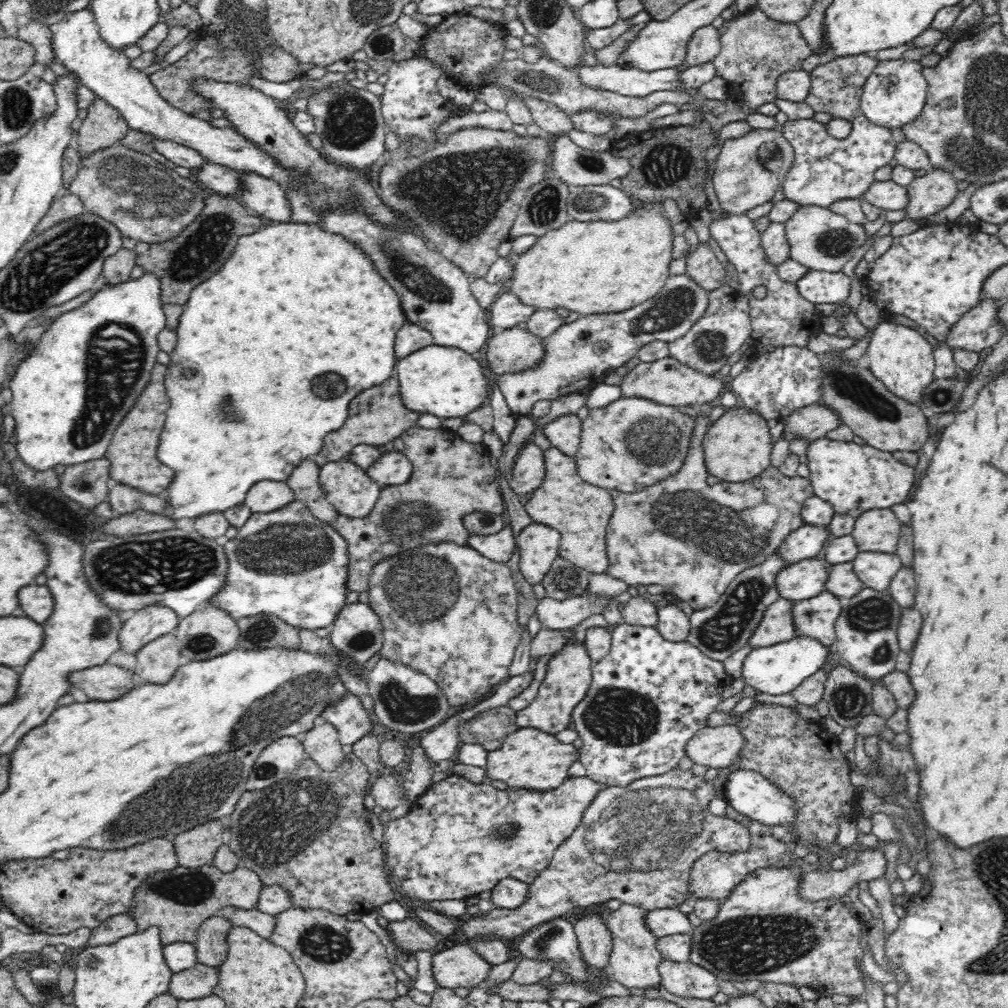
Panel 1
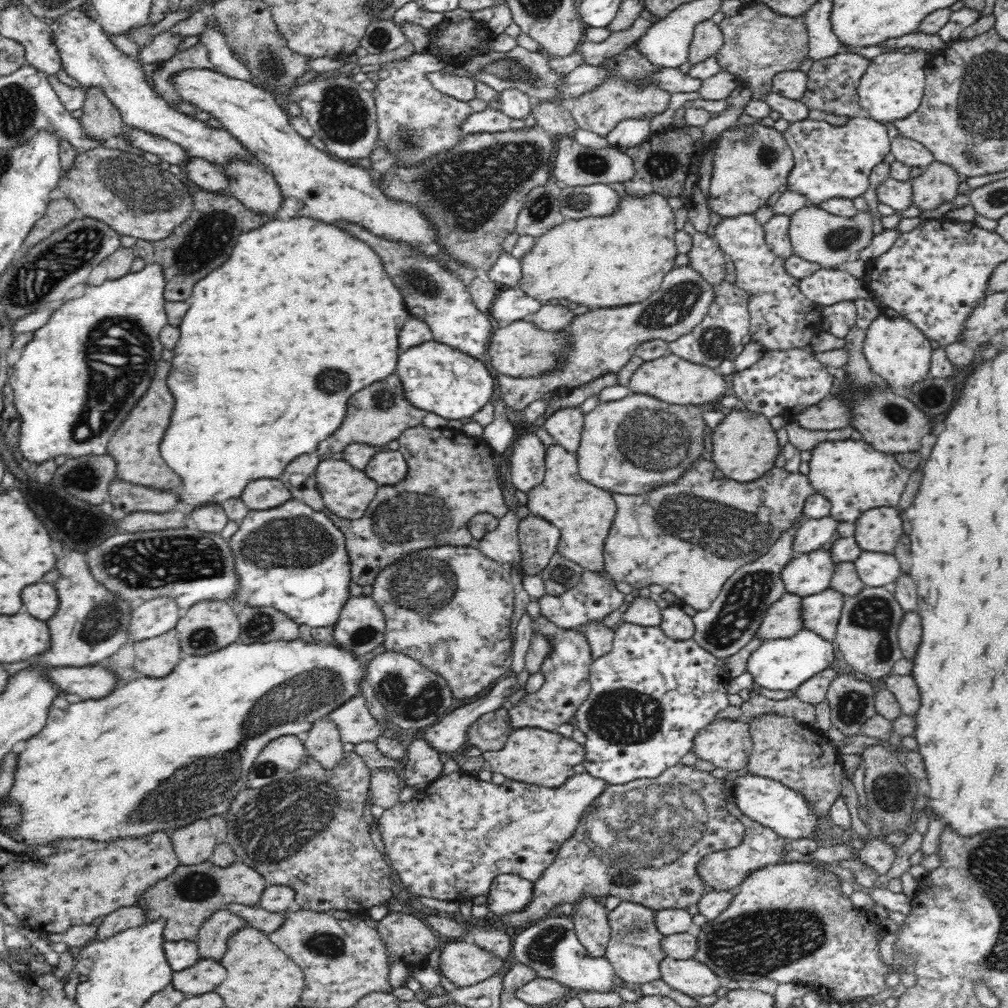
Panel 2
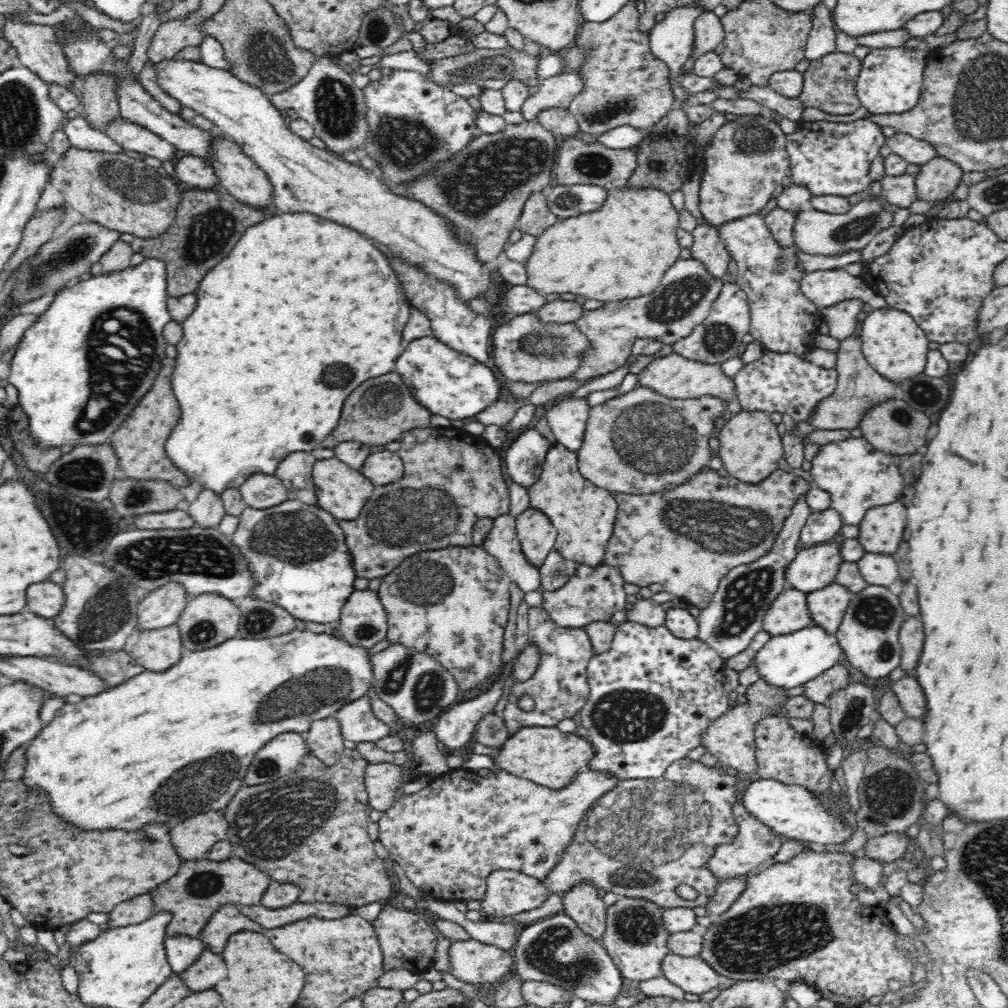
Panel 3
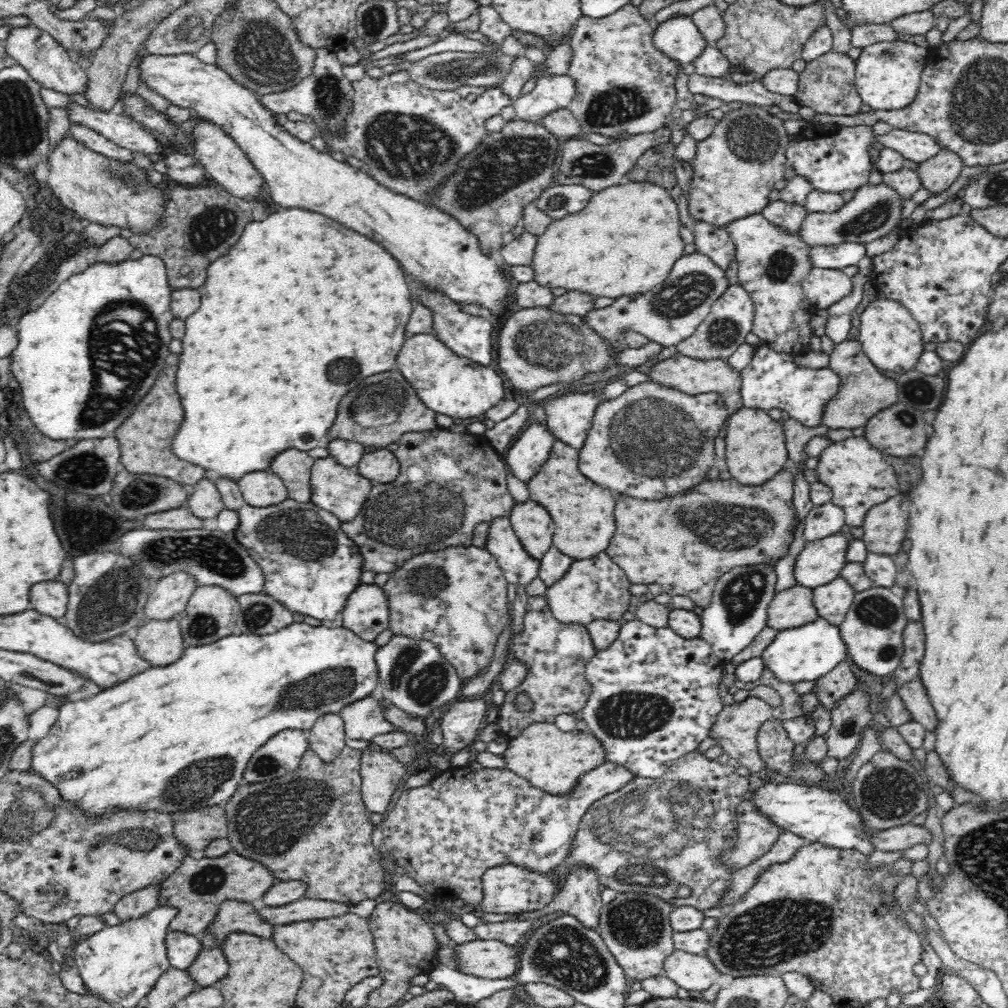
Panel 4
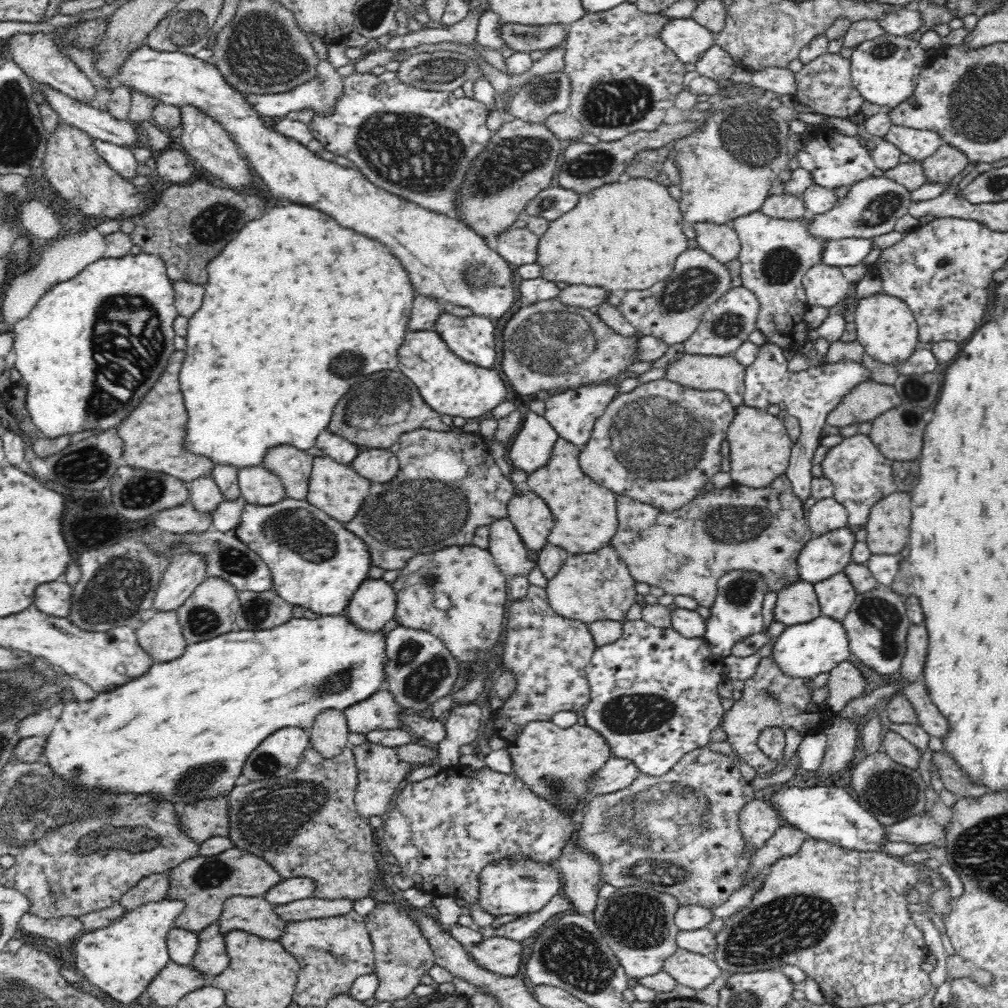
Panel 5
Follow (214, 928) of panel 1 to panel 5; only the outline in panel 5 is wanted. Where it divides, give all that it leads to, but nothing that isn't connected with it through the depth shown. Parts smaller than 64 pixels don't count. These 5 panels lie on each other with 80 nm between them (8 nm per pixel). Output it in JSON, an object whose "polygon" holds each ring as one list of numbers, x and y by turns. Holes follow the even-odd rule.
{"polygon":[[230,897,217,920,218,931,225,935,241,930,266,940,278,940,287,922,282,922,272,908,273,904,264,897]]}

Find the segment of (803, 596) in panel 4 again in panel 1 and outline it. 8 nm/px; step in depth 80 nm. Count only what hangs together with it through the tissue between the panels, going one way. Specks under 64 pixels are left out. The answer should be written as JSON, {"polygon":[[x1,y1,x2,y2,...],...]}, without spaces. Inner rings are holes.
{"polygon":[[778,599,764,612,760,625,752,632,748,645,752,649,767,647,796,637,793,617,794,602]]}

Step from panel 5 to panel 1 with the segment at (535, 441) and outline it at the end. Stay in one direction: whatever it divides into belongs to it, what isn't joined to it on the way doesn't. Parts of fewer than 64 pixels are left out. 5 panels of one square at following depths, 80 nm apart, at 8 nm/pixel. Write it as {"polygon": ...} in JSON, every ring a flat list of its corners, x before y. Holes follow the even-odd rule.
{"polygon":[[526,443,515,458,509,487,519,497,536,490,544,480,544,451,534,443]]}

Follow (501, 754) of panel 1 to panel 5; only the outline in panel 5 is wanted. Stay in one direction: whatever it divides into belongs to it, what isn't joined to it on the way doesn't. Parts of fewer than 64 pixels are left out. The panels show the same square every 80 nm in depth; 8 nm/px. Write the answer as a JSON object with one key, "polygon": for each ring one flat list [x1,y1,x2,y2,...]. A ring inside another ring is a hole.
{"polygon":[[532,721,506,749,512,759,513,772,532,792,565,810,573,810,573,814,578,814,574,819,580,826,582,810,590,800,586,780,611,757,606,739,588,725,575,723,572,727,562,729,552,721]]}

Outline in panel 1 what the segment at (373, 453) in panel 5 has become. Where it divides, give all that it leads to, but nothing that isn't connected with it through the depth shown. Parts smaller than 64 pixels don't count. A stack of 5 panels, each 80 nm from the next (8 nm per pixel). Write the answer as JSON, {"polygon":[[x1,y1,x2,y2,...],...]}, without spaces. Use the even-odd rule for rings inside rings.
{"polygon":[[395,450,382,454,366,471,379,485,388,487,408,482,413,466,403,452]]}

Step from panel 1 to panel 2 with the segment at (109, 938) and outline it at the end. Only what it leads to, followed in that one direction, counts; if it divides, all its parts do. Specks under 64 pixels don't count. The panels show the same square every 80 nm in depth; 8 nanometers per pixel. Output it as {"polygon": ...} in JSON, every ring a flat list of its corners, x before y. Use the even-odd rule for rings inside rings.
{"polygon":[[140,905,122,907,107,914,96,928,93,941,109,939,123,930,144,926,144,909]]}

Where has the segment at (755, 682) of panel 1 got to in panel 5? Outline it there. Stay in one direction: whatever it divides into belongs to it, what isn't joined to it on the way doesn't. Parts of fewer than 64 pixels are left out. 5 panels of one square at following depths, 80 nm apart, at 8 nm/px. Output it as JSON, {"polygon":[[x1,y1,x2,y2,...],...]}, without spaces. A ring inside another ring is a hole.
{"polygon":[[823,615,807,623,786,627,770,650,770,659,774,659,785,676,802,680,812,680,819,674,829,673,838,663,850,658,848,637,842,623]]}

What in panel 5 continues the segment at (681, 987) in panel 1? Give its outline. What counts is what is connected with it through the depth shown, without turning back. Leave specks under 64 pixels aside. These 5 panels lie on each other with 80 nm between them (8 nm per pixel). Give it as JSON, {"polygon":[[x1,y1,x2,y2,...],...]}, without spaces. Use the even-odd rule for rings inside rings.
{"polygon":[[678,948,663,962,663,971,678,985,701,991,719,978,722,969,709,955]]}

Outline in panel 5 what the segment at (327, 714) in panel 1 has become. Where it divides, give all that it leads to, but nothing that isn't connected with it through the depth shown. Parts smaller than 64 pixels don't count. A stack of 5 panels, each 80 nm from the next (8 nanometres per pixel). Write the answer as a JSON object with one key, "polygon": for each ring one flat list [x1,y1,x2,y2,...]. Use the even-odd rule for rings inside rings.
{"polygon":[[380,691,373,696,366,698,366,700,360,700,356,704,345,708,343,710,344,716,347,720,348,732,356,734,364,734,365,736,375,730,392,730,402,728,400,721,398,721,398,714,405,712,413,714,410,710,404,710,396,701,390,692]]}

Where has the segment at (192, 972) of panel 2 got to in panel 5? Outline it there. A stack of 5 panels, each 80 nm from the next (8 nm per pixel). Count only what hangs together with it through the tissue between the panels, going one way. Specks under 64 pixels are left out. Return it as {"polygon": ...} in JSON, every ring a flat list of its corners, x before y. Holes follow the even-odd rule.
{"polygon":[[212,923,197,935,199,947,192,959,191,965,204,975,204,979,210,982,228,966,224,934,218,931,217,923]]}

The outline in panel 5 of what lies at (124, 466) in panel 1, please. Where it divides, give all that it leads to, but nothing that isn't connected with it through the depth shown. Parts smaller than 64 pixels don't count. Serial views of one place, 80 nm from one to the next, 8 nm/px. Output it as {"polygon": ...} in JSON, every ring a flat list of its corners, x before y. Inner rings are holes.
{"polygon":[[174,352,168,366,154,388,144,396,140,406,118,426,118,434,124,440,124,462,135,469,164,472,188,484,204,476,211,476,214,468,212,460,200,455,188,454,182,446,186,432,186,408,182,402,182,392,178,388,178,370,184,362,184,352]]}

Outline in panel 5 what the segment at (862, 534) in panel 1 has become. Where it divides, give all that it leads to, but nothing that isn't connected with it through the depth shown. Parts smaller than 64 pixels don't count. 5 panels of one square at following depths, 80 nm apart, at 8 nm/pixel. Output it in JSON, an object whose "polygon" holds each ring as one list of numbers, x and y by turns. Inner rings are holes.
{"polygon":[[896,492,879,500,870,511,866,524,862,527,866,531,865,543,874,555,900,555,900,550,908,545,910,516,912,516,912,504,909,493]]}

